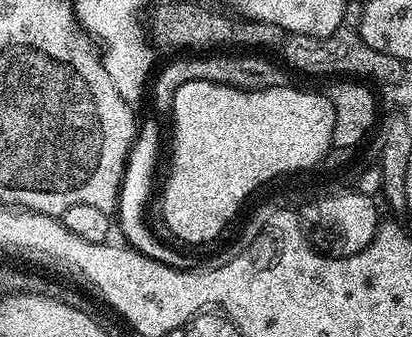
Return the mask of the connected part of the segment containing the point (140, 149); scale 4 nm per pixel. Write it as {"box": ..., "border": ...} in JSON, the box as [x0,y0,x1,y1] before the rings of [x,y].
{"box":[116,128,197,270],"border":[[[141,128],[135,138],[133,149],[126,159],[126,167],[124,177],[121,181],[121,193],[118,194],[118,205],[116,208],[116,221],[120,223],[120,229],[126,237],[125,242],[134,248],[135,251],[144,253],[145,256],[152,257],[153,260],[160,261],[169,267],[176,267],[182,270],[193,270],[197,263],[195,259],[184,253],[180,253],[179,248],[167,245],[165,243],[158,244],[154,241],[153,234],[142,229],[142,221],[140,221],[140,211],[151,200],[150,193],[152,191],[152,183],[156,173],[156,165],[158,163],[158,133],[154,129]]]}

